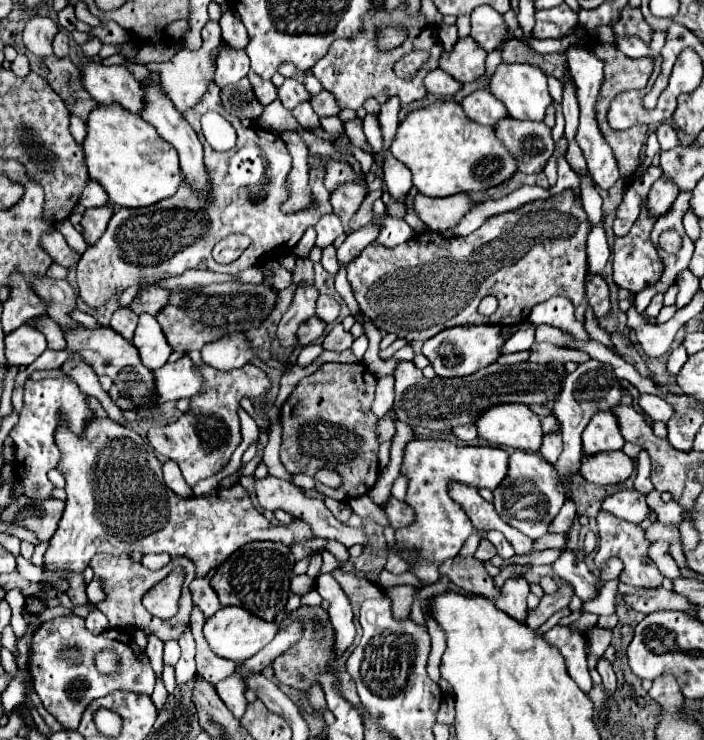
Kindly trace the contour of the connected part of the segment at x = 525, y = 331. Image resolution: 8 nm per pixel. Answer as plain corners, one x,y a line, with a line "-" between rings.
523,324
523,328
511,336
505,346
501,348
501,354
511,354
511,352
521,352
521,350
529,350
535,338
535,326
531,324

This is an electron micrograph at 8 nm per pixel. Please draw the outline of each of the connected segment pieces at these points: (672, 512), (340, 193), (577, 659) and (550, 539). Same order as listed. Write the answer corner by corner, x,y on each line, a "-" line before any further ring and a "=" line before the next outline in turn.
651,490
647,494
647,504
657,512
657,518
665,524
679,524
681,522
681,506
677,502
663,502
657,490
=
347,182
343,186
339,186
339,190
331,192
331,206
337,214
343,216
343,224
345,224
345,232
349,232
349,220
351,216
357,212
359,204
365,198
365,186
359,186
359,182
=
547,636
547,640
557,646
561,650
561,654
565,656
565,664
569,670
569,676
577,682
577,686
583,692
591,690
591,676
587,670
587,662
585,662
585,646
587,640
585,636
=
549,534
549,536
541,536
537,540
537,550
543,550
543,548
565,548
567,546
567,538
565,534

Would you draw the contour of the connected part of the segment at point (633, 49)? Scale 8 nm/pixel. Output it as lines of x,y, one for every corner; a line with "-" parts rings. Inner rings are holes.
616,35
616,43
618,50
630,58
642,58
646,56
653,58
653,54
656,54
640,38
635,36
620,37

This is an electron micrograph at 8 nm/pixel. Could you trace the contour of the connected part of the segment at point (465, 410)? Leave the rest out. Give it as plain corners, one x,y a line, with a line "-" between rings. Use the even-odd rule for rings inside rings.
407,360
397,362
395,366
395,414
401,422
409,426
423,426
435,432
447,432
459,424
473,424
481,408
499,402
519,402
519,404
547,404
555,402
561,380
557,372
547,370
539,364
519,362
513,366
489,364
487,368
477,370
471,376
463,378
425,378
423,372

